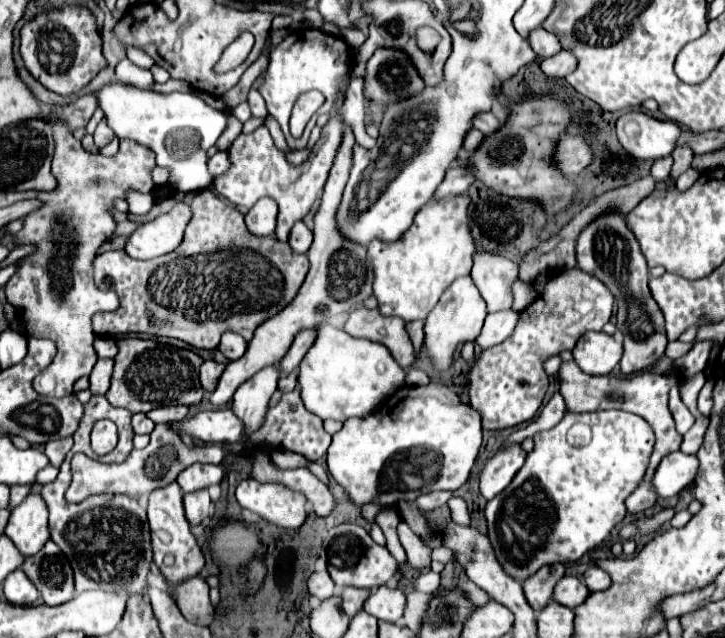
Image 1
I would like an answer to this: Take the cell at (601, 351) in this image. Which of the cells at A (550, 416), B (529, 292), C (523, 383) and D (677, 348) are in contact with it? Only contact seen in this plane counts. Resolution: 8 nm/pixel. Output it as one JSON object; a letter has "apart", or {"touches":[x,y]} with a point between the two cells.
{"A":"apart","B":"apart","C":{"touches":[578,339]},"D":"apart"}

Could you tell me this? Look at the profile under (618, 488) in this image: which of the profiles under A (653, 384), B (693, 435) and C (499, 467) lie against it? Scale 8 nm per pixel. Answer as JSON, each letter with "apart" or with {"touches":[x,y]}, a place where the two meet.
{"A":{"touches":[649,426]},"B":"apart","C":{"touches":[512,479]}}

